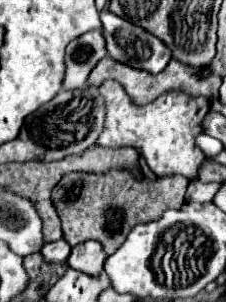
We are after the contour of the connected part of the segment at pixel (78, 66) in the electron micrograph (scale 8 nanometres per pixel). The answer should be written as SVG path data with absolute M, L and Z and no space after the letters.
M93 30L75 38L67 46L67 54L65 54L63 90L85 88L85 80L89 72L105 56L107 56L107 50L105 50L105 40L101 30Z

